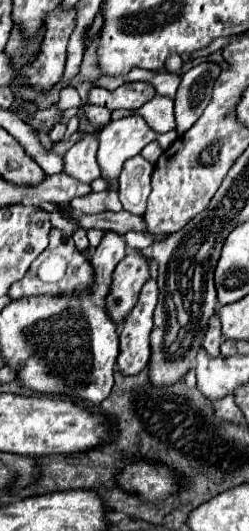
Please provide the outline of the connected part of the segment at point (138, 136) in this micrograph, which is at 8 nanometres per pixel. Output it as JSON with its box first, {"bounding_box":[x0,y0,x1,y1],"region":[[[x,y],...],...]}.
{"bounding_box":[98,115,177,191],"region":[[[132,115],[132,117],[122,117],[122,119],[116,119],[116,121],[110,121],[98,133],[98,141],[100,141],[100,147],[98,147],[98,165],[100,165],[100,171],[102,171],[100,177],[108,183],[108,191],[116,191],[118,189],[118,175],[120,175],[126,159],[136,157],[144,149],[144,145],[148,145],[150,141],[157,140],[161,143],[161,147],[165,151],[177,138],[176,130],[164,134],[152,131],[140,115]]]}

